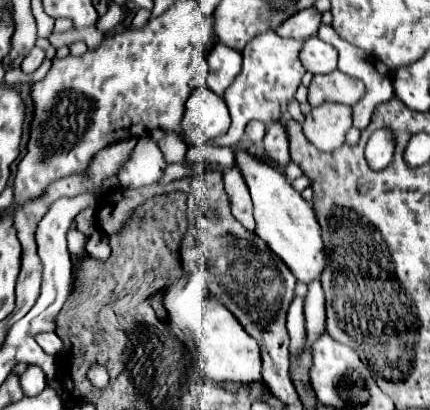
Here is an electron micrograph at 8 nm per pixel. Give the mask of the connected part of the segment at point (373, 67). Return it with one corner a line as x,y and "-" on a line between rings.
320,25
318,37
320,37
322,41
330,43
332,47
336,47
336,51
338,51
338,69
340,69
342,73
350,75
350,77
360,79
360,81
366,85
366,97
362,99
362,103
356,103
356,105
352,107
352,125
362,131
362,129
366,129
366,125
370,123
370,117
372,117
374,109
376,109
380,103
386,103
390,97
394,97
392,81
388,79
390,73
388,73
388,69
384,67
384,63
380,63
376,57
372,57
372,55
368,55
366,51
362,51
360,47
354,47
352,43
340,39
340,35
336,35
336,31
334,31
332,27

